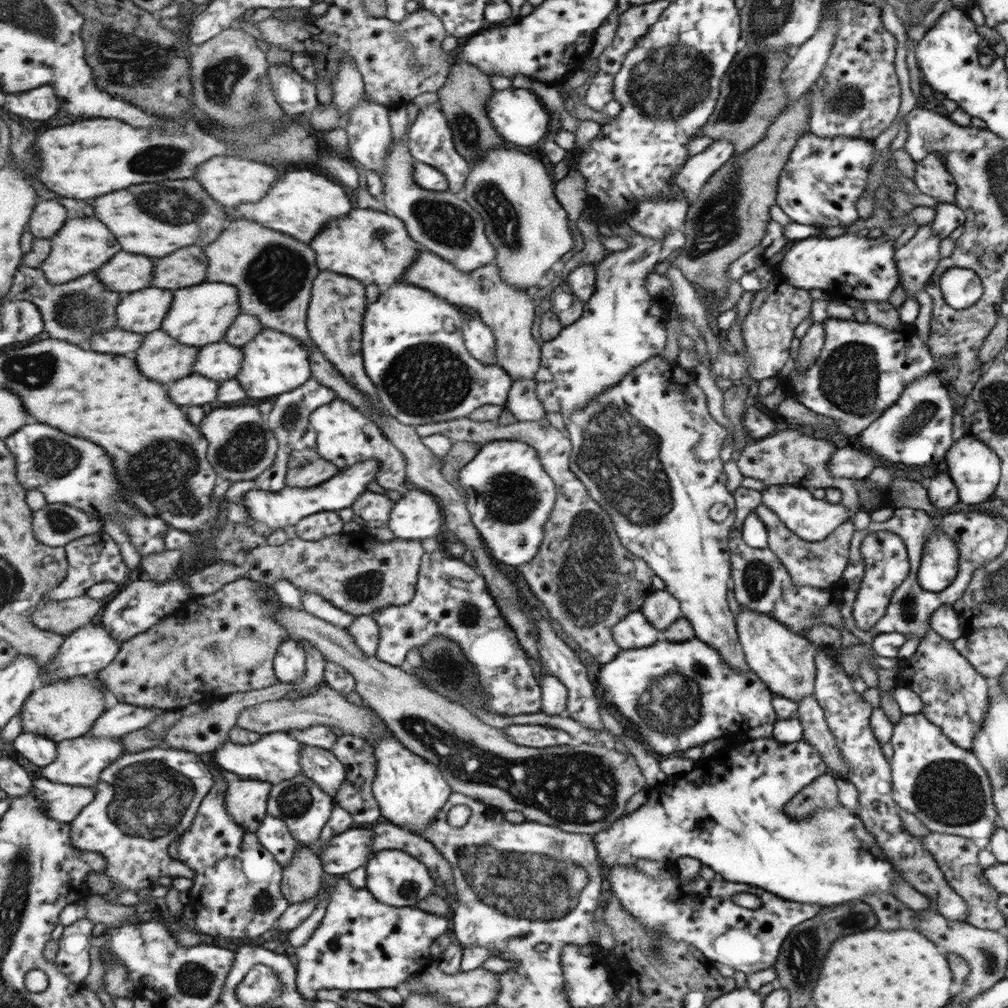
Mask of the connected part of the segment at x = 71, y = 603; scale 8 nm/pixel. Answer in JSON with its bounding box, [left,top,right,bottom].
[31,594,101,636]

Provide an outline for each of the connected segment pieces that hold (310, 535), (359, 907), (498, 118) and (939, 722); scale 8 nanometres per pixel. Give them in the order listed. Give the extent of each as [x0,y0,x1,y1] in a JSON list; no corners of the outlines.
[[296,511,343,541],[294,875,447,1000],[485,87,549,146],[895,631,989,750]]

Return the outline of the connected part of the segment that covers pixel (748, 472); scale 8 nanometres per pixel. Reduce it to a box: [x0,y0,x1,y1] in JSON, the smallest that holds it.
[736,427,858,510]

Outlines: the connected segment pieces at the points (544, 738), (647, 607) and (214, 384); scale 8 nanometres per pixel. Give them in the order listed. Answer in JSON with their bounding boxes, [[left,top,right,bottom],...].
[[503,724,574,748],[639,588,682,633],[169,374,221,406]]

